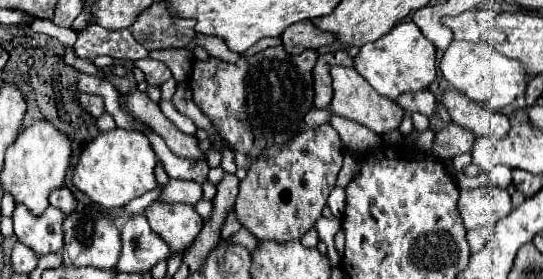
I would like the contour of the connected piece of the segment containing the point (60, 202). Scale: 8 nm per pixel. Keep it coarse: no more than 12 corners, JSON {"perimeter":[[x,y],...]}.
{"perimeter":[[67,188],[49,196],[49,204],[71,214],[77,200]]}

